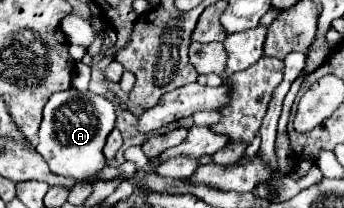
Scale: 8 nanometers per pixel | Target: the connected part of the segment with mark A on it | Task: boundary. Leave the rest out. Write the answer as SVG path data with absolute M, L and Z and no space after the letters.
M75 88L55 92L43 110L43 122L39 128L37 152L49 164L49 170L63 178L85 180L97 174L107 160L103 156L103 146L107 134L115 126L115 106L107 98L93 92L79 92Z

